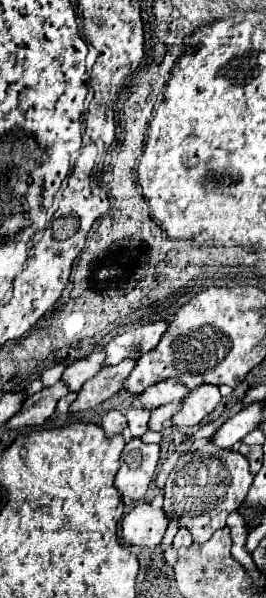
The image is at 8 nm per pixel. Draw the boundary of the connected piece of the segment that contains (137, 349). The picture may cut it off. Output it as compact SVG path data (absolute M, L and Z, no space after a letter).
M160 319L156 323L148 323L144 327L138 327L134 331L126 331L118 337L114 337L106 347L106 363L114 365L120 363L126 357L140 357L146 351L154 349L160 341L160 335L168 329L168 321Z

